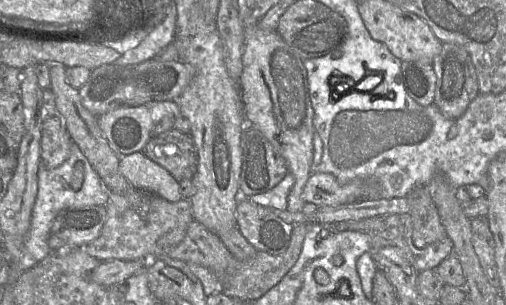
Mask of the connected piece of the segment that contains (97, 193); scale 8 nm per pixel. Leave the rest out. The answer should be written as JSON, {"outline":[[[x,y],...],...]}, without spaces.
{"outline":[[[74,142],[68,159],[54,169],[42,168],[40,158],[40,169],[37,177],[38,190],[32,210],[30,230],[23,244],[22,272],[31,269],[50,254],[51,249],[48,246],[48,238],[51,234],[51,226],[62,209],[86,205],[106,206],[109,199],[108,189],[89,160]]]}

